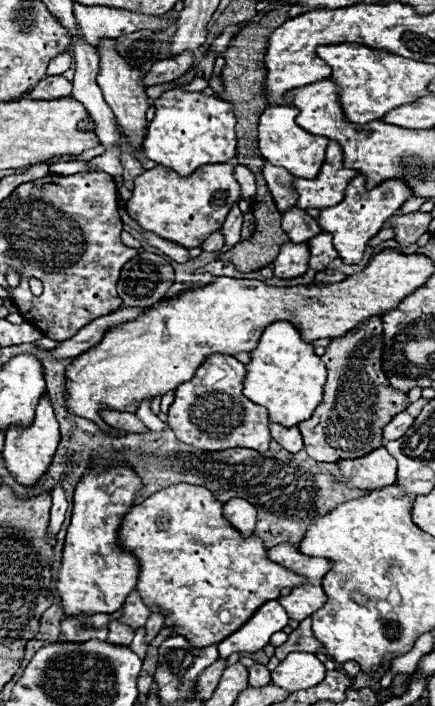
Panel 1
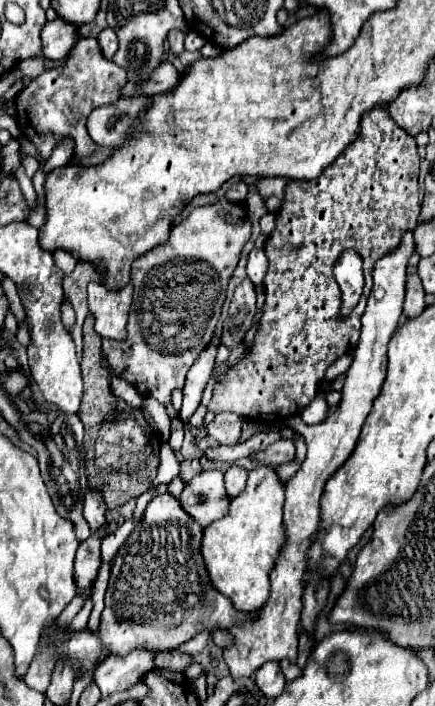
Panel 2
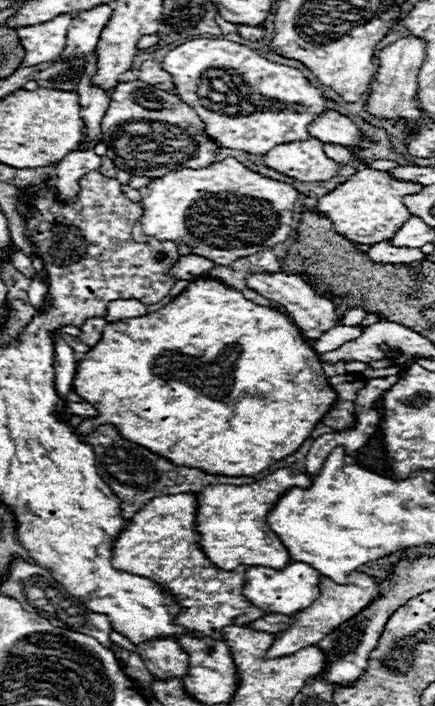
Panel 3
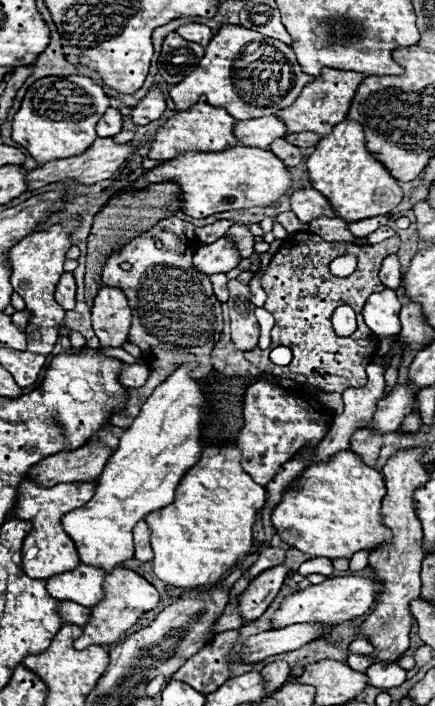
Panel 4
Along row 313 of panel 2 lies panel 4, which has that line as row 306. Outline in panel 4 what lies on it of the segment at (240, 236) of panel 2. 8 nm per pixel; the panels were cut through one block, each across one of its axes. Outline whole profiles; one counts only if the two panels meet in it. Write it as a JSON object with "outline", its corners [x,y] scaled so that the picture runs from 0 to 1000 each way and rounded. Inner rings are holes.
{"outline":[[[395,306],[368,312],[368,317],[359,317],[349,326],[299,340],[280,354],[257,357],[244,368],[234,399],[280,408],[308,445],[294,484],[313,487],[345,510],[363,510],[363,513],[336,513],[340,521],[354,524],[354,547],[349,541],[340,541],[317,552],[294,552],[299,558],[294,572],[276,586],[253,592],[257,603],[290,609],[303,601],[303,595],[317,589],[317,581],[326,578],[331,567],[349,558],[349,552],[363,544],[372,544],[414,516],[455,513],[455,521],[441,530],[451,535],[478,533],[487,527],[483,501],[510,473],[510,436],[487,414],[483,391],[464,388],[441,374],[451,351],[455,351],[455,337],[446,331],[446,320],[437,314]],[[354,337],[372,340],[372,351],[359,351]],[[280,371],[303,374],[303,382],[285,385],[276,380]],[[345,470],[372,470],[372,473],[345,473]]]}

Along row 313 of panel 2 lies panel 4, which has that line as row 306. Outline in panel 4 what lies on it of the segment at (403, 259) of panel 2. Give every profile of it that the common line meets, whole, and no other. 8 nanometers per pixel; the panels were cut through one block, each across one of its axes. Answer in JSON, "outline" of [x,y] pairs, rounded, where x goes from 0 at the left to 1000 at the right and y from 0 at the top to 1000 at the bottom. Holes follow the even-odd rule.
{"outline":[[[887,408],[878,414],[860,414],[841,431],[837,431],[837,453],[841,462],[874,479],[892,479],[892,476],[915,476],[920,473],[920,425],[910,419],[906,411]]]}

